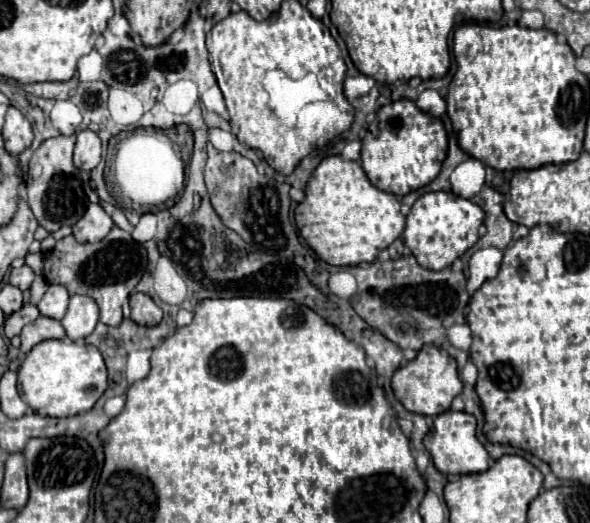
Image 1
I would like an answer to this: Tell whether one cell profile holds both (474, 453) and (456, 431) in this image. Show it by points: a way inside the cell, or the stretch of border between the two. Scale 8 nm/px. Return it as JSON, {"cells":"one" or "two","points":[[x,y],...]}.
{"cells":"one","points":[[463,441]]}

